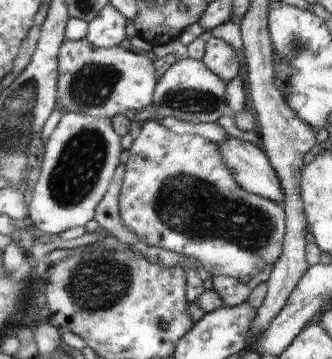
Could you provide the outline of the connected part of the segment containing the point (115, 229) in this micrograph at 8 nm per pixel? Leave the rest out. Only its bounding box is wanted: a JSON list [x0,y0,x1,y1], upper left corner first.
[95,170,141,245]

